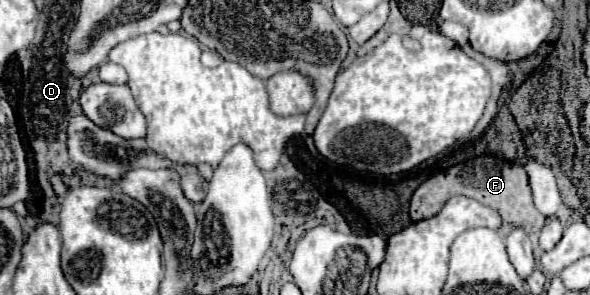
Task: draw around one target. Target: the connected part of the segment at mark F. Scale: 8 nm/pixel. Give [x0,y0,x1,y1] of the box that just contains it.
[410,156,546,232]

